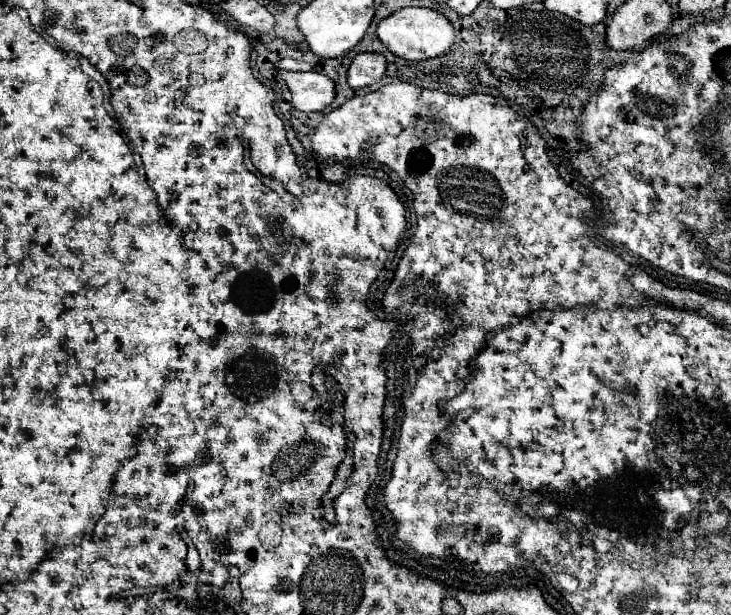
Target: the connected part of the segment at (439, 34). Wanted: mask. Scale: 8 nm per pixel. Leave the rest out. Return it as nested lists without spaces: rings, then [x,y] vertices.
[[[402,8],[402,10],[390,14],[388,18],[384,18],[378,24],[378,38],[398,58],[428,60],[428,58],[448,54],[454,40],[456,40],[456,32],[454,32],[452,22],[446,16],[438,14],[436,10],[430,10],[430,8]]]

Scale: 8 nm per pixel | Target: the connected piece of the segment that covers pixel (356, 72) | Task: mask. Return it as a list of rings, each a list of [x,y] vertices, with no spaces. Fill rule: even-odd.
[[[364,52],[358,54],[348,68],[348,84],[352,90],[376,84],[386,74],[386,58],[382,54]]]

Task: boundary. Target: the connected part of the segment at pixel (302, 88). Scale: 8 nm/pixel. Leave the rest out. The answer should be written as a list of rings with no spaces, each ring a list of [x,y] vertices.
[[[280,72],[292,92],[292,106],[302,112],[324,110],[336,98],[334,82],[318,72]]]

